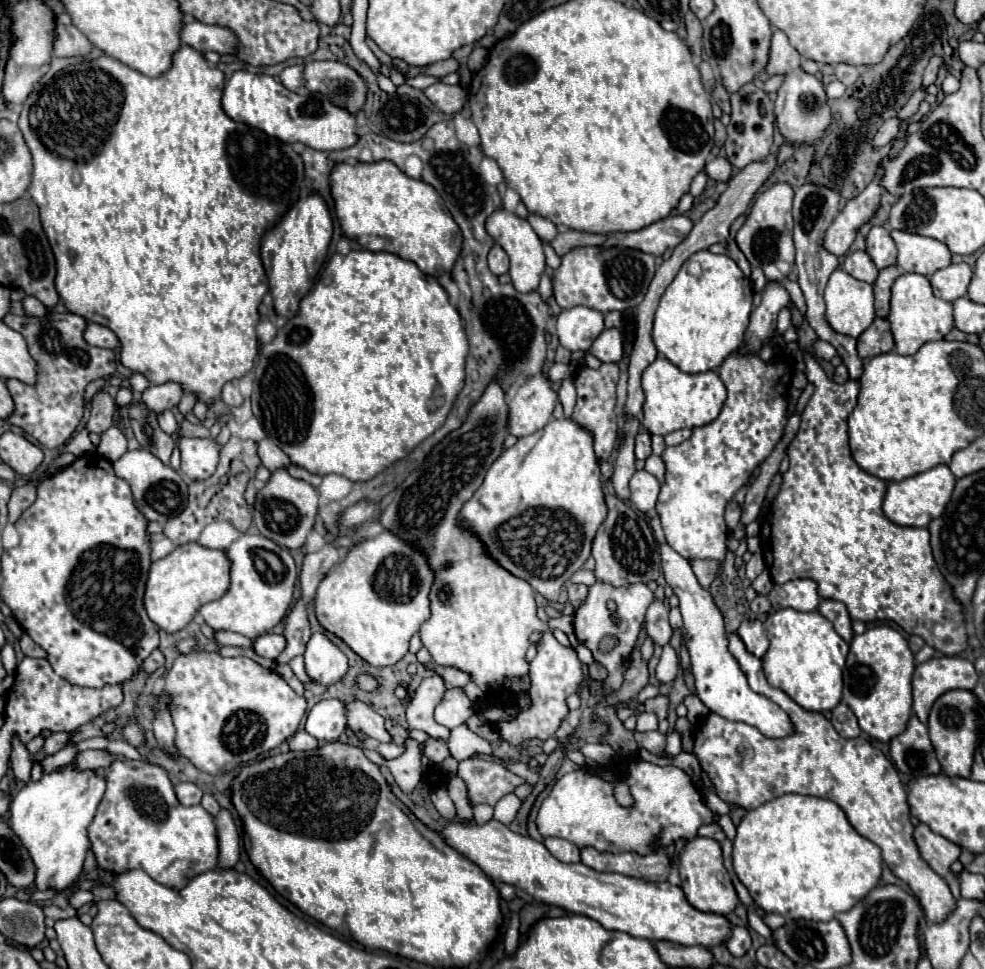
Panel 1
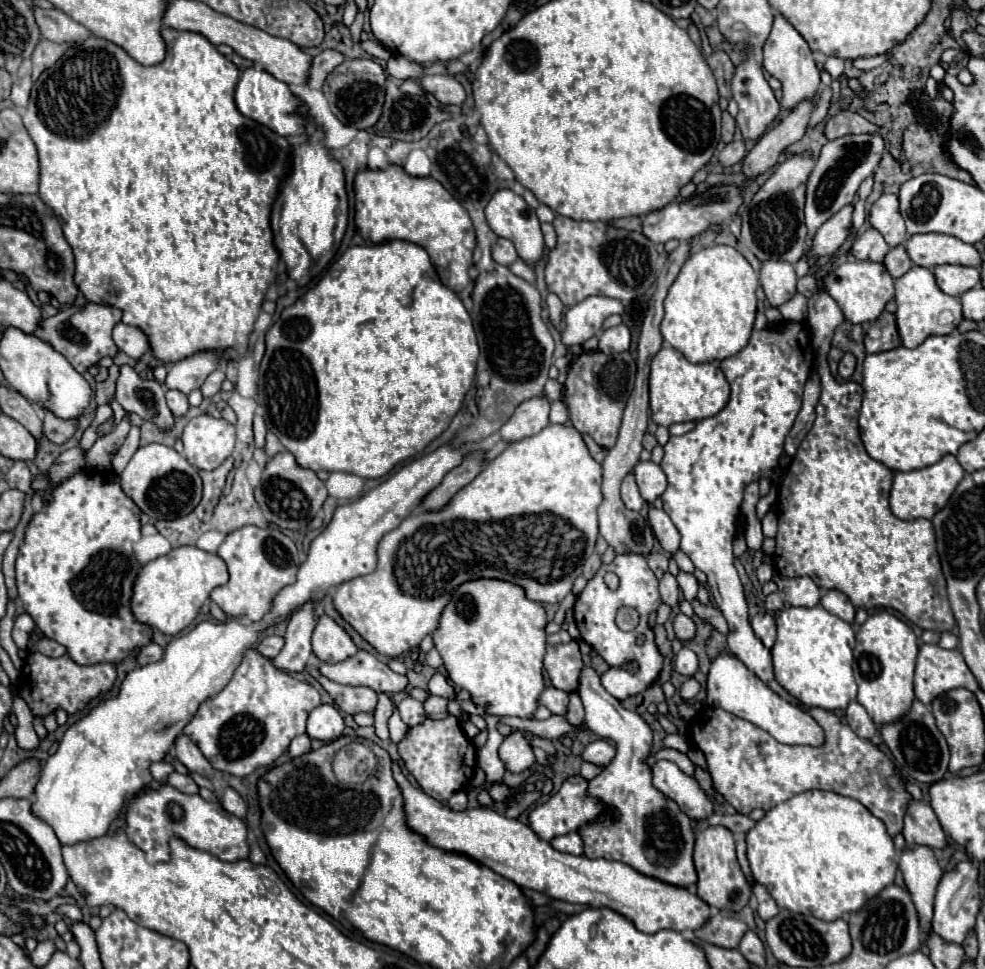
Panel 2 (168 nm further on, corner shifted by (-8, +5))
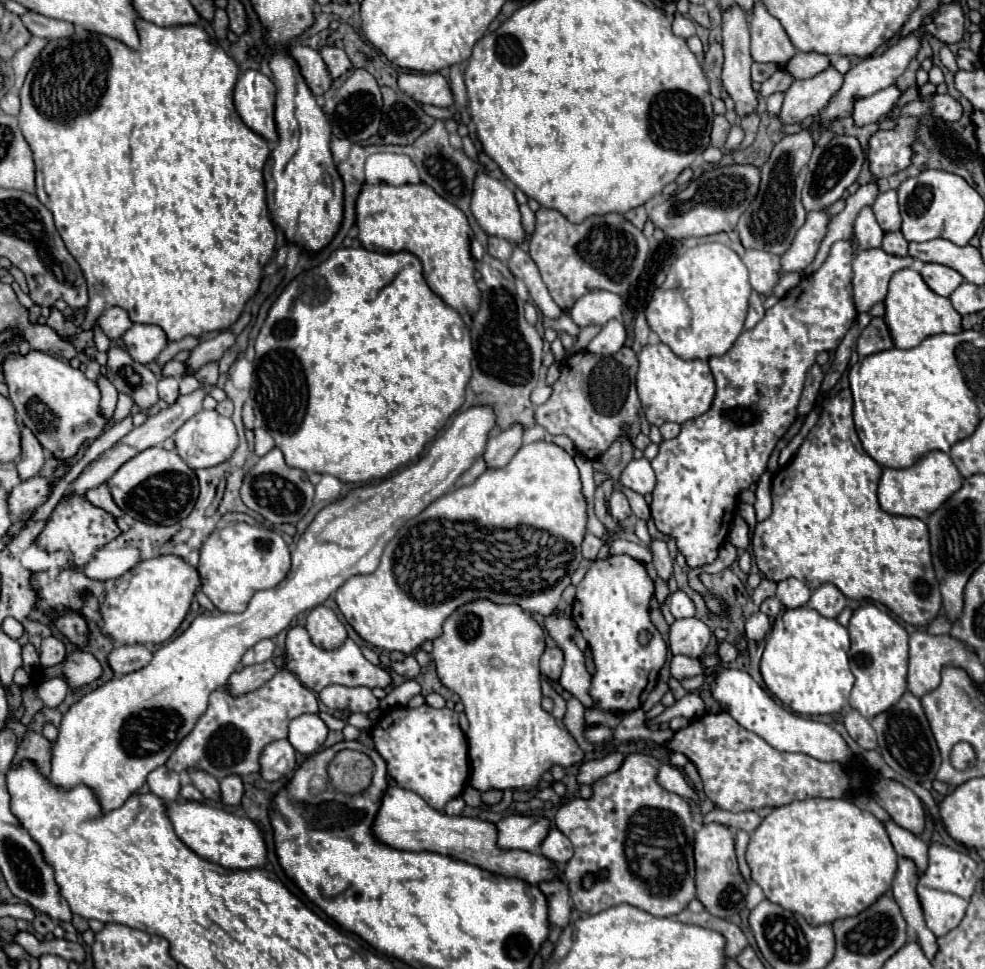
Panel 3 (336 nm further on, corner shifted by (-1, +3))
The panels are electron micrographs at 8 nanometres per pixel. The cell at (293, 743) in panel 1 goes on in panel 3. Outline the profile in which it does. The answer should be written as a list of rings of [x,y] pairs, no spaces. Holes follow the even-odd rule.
[[[288,739],[272,741],[260,755],[260,777],[264,781],[278,781],[296,769],[296,751]]]

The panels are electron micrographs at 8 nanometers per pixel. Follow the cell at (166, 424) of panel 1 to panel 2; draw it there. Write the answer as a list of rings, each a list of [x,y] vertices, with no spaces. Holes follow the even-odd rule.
[[[167,391],[167,403],[169,409],[175,417],[185,417],[189,403],[187,403],[187,395],[183,395],[181,391]]]

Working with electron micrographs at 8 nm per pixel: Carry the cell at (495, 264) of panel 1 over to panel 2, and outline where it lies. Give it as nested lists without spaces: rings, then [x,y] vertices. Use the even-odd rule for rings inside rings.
[[[497,239],[497,243],[493,245],[493,259],[505,267],[509,267],[511,263],[517,261],[517,251],[513,247],[513,243],[509,239]]]

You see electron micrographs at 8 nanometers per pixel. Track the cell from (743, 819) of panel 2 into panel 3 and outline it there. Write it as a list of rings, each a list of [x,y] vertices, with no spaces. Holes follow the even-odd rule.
[[[712,809],[710,813],[704,815],[704,823],[722,823],[726,827],[736,827],[736,829],[744,829],[748,833],[752,833],[760,823],[762,817],[756,811],[742,811],[742,813],[732,813],[732,811],[724,811],[724,809]]]

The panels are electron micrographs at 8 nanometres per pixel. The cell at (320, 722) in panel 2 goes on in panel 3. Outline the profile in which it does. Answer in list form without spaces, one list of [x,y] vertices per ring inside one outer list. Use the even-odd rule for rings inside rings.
[[[300,715],[288,725],[288,741],[302,755],[312,755],[320,751],[326,737],[328,727],[318,715]]]

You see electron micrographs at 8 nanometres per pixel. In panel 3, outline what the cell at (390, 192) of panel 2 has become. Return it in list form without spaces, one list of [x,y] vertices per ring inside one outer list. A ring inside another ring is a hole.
[[[366,183],[360,191],[360,197],[356,201],[356,225],[360,229],[358,241],[364,249],[374,249],[380,253],[398,253],[398,251],[408,251],[414,253],[422,265],[424,265],[424,277],[428,287],[432,289],[434,295],[438,295],[448,307],[458,311],[460,315],[474,315],[480,305],[480,289],[474,279],[474,259],[470,255],[470,225],[466,215],[442,199],[434,189],[430,189],[424,183],[418,185],[370,185]]]

